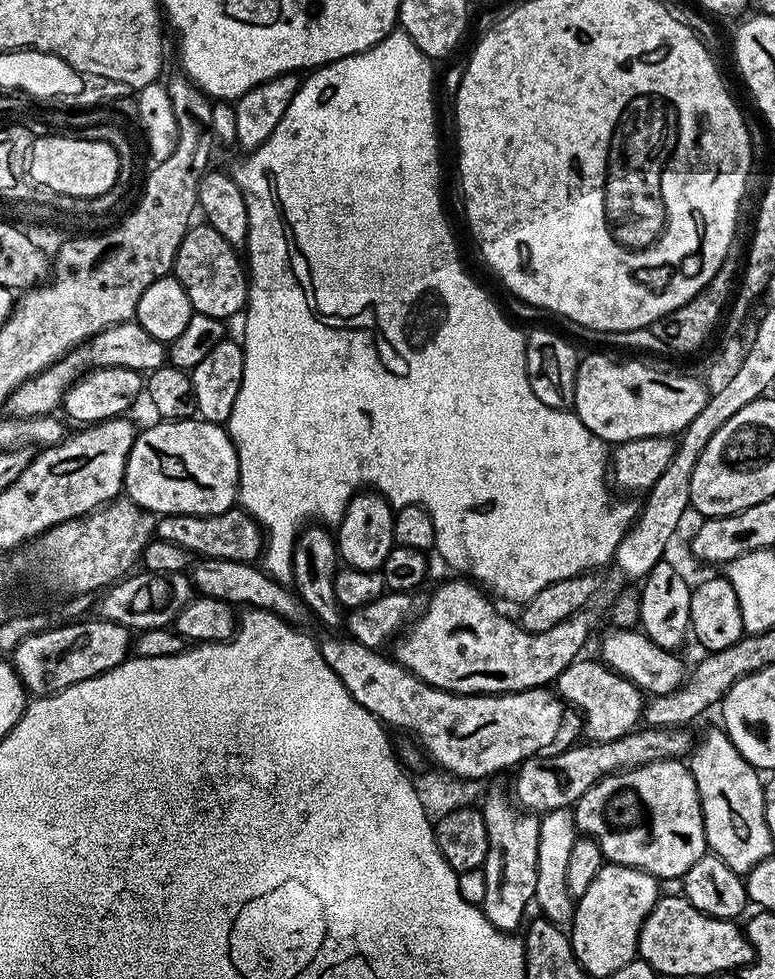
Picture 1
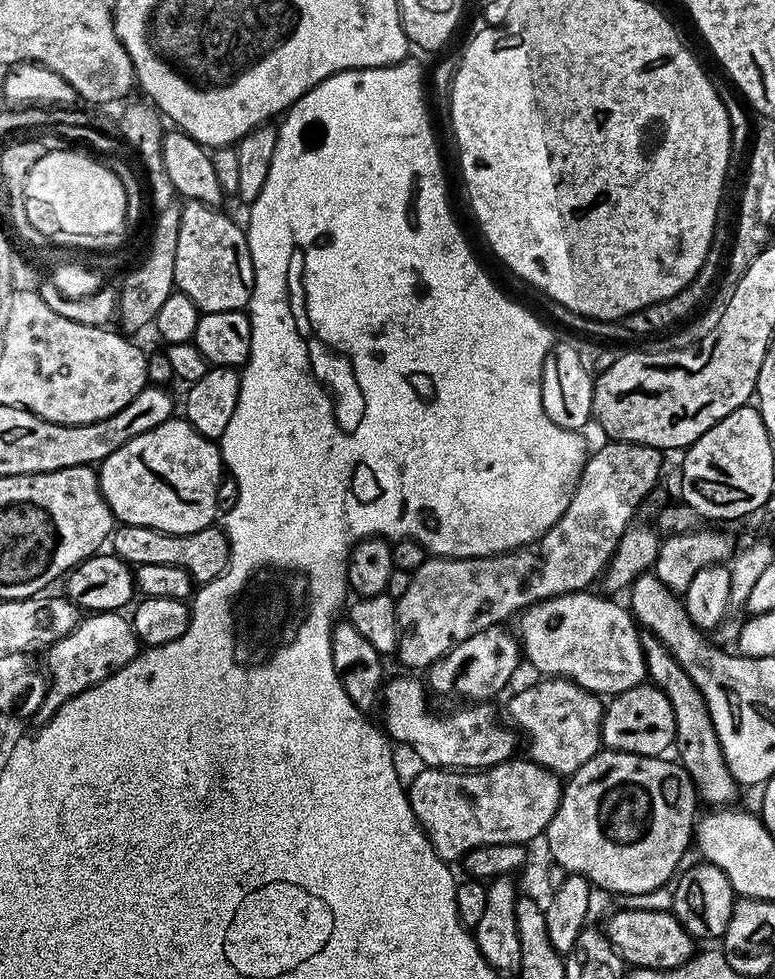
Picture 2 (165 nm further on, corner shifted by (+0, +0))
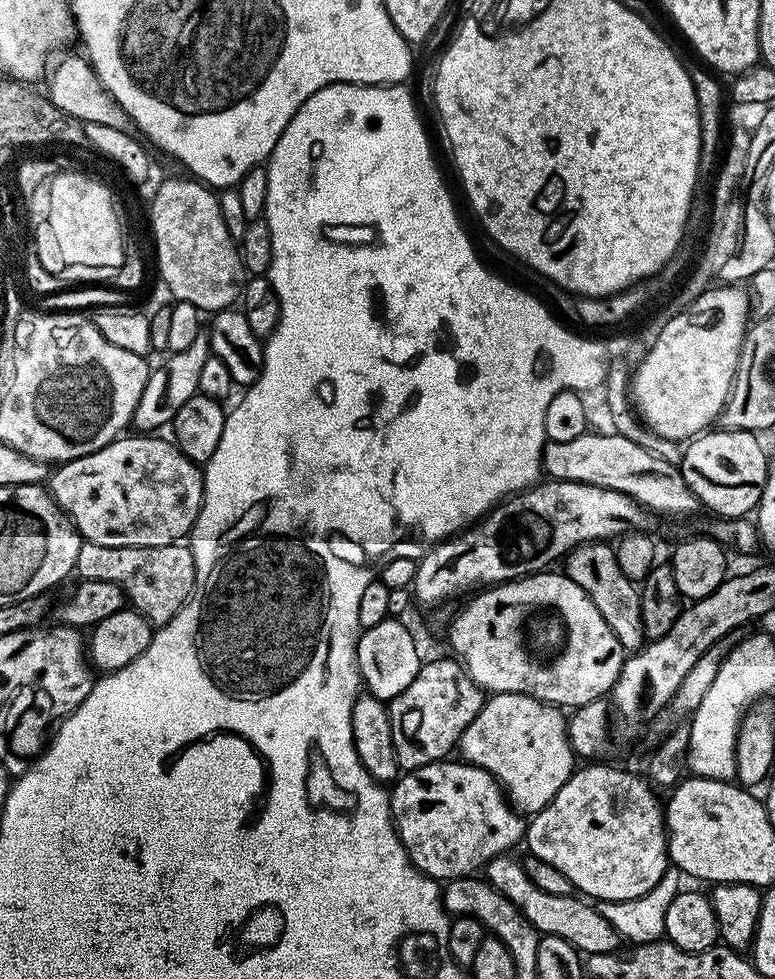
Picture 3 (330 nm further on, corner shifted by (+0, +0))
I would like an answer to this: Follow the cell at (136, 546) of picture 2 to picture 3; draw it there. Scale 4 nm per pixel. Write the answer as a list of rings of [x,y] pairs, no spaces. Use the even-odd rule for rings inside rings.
[[[84,542],[74,572],[80,580],[114,582],[124,591],[127,603],[153,626],[170,623],[196,585],[194,554],[184,542],[166,546],[98,546]]]

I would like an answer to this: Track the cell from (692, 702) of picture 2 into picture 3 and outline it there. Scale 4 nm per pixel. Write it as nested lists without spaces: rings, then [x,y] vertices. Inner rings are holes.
[[[587,541],[569,552],[566,574],[576,585],[586,591],[587,596],[598,612],[605,618],[607,625],[614,630],[619,644],[627,653],[642,649],[646,642],[641,622],[641,600],[637,585],[625,576],[619,566],[615,549],[603,541]]]

